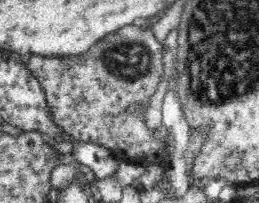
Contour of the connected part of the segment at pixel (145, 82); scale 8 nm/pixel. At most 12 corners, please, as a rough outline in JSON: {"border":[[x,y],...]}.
{"border":[[128,25],[76,57],[32,56],[49,119],[123,158],[166,161],[151,97],[162,44]]}

